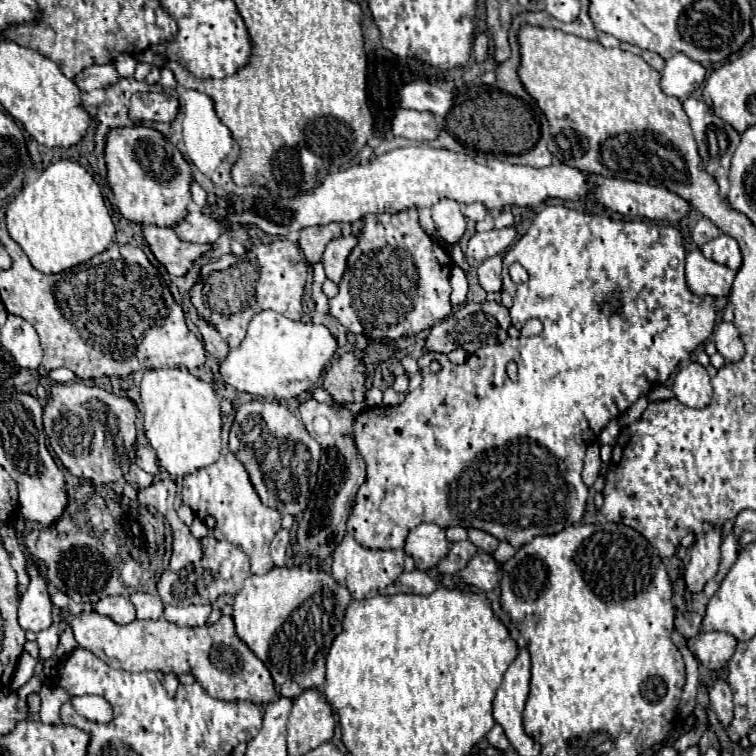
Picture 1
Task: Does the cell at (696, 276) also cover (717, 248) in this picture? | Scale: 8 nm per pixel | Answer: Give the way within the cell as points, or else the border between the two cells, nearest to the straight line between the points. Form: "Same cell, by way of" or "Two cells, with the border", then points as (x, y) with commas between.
Two cells, with the border (700, 248), (705, 258), (713, 260), (713, 262), (717, 262), (717, 264), (724, 264), (725, 266), (731, 268), (731, 270), (736, 271)

